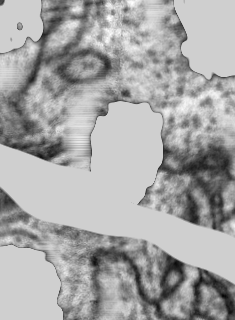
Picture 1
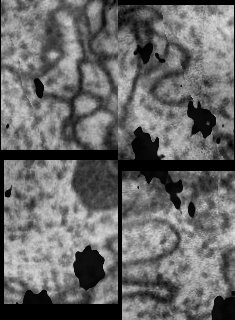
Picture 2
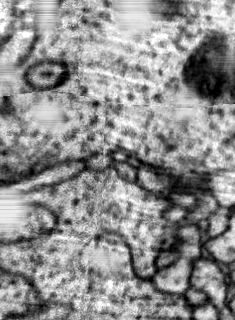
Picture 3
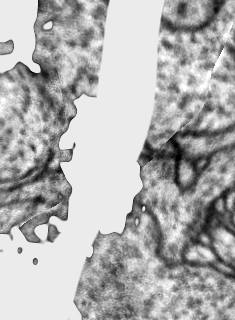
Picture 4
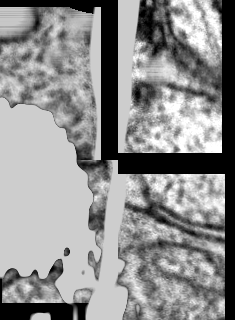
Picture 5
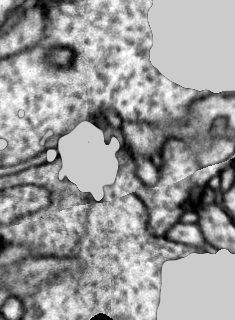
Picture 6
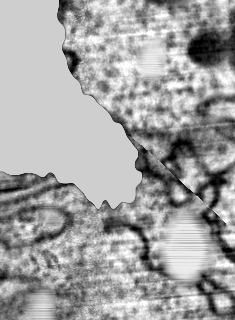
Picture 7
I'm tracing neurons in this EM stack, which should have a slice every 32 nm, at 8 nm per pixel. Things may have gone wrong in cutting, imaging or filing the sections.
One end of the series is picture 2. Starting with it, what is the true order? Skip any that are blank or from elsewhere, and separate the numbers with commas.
2, 1, 3, 7, 6, 5, 4

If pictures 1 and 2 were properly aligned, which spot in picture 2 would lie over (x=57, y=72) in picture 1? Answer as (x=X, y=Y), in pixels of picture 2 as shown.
(x=153, y=93)

